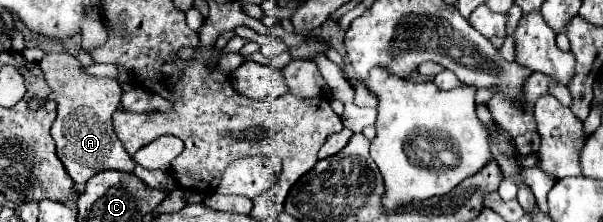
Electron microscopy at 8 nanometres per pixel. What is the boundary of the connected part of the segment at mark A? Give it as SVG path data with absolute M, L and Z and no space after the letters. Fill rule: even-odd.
M48 53L40 61L40 69L44 73L46 83L52 93L50 99L58 103L58 117L50 129L58 159L62 161L66 173L74 183L86 183L92 175L104 169L118 171L134 171L132 157L124 151L122 143L114 135L112 129L112 113L120 105L120 83L116 79L100 79L86 75L80 69L80 61L68 53Z

